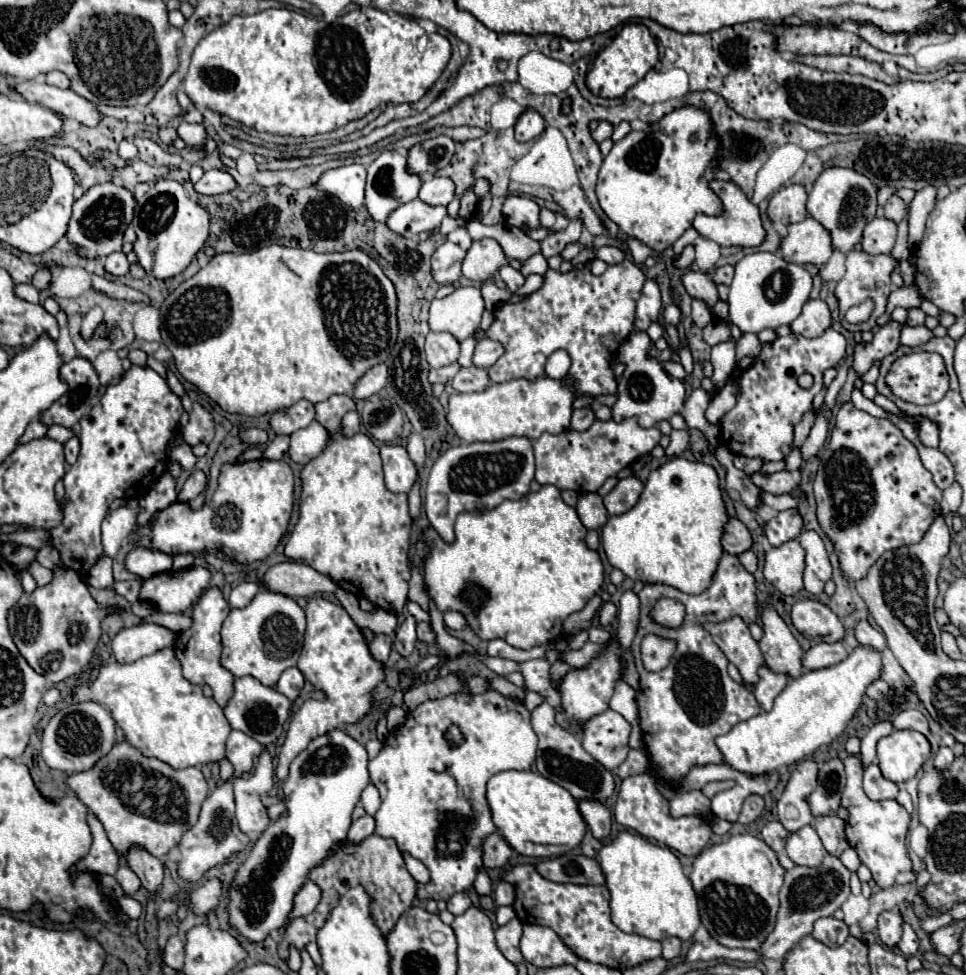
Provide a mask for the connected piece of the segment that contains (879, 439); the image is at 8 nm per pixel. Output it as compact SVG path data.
M844 403L820 459L814 497L818 521L834 543L840 569L848 581L856 581L866 575L884 551L922 539L930 523L940 515L942 491L924 469L916 447L900 435L892 421L870 417L852 403Z

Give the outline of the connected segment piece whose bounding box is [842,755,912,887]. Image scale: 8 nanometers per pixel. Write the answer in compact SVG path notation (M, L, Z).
M848 755L844 759L846 767L846 789L842 795L842 805L848 809L850 817L846 821L848 843L856 849L862 863L872 871L874 881L880 887L892 887L900 873L912 873L912 861L906 849L906 831L910 825L910 813L896 801L870 801L860 785L862 765L860 759Z

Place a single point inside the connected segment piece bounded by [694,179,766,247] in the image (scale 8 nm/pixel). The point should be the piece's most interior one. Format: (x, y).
(740, 225)

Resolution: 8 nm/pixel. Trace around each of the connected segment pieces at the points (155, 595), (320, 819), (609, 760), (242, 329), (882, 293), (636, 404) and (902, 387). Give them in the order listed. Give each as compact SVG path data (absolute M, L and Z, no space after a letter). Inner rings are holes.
M192 565L182 571L168 571L144 581L140 599L152 603L162 613L182 613L190 609L208 587L210 571Z
M334 729L328 735L328 741L324 747L316 749L316 753L308 753L308 747L290 763L290 775L282 783L282 789L286 793L286 807L288 813L282 815L278 821L274 821L256 841L252 847L248 859L238 869L232 887L228 889L230 895L230 923L236 927L240 935L244 935L250 941L262 941L268 933L282 929L288 925L286 915L292 909L292 897L300 885L304 885L308 877L308 869L312 865L320 865L328 853L346 839L346 833L350 829L350 815L356 803L360 801L360 793L370 783L368 775L368 753L366 749L352 737L346 735L344 729Z
M606 709L574 729L580 733L582 747L606 769L616 769L628 757L628 737L632 725L620 713Z
M270 245L252 253L220 253L210 259L210 263L200 269L194 277L186 279L180 287L176 287L166 301L160 307L160 317L162 317L162 341L174 355L178 371L194 383L202 393L208 393L212 401L216 401L224 411L228 413L240 413L240 415L266 415L266 413L276 413L278 409L286 409L294 405L300 399L308 399L312 403L326 401L330 395L352 395L356 383L360 377L372 369L378 363L384 363L396 345L398 339L398 297L392 281L384 275L382 267L364 251L360 249L350 249L344 253L316 253L310 249L300 249L300 247L282 247L282 245Z
M852 249L848 253L848 259L846 259L846 275L836 285L836 297L838 297L838 303L840 303L840 319L844 321L844 313L850 307L870 299L874 303L874 311L872 311L870 319L864 321L864 331L870 331L872 327L876 327L876 319L886 311L886 299L888 299L890 291L894 289L892 281L890 281L890 275L896 267L898 267L898 259L894 259L892 255L884 255L884 253L882 255L870 255L870 253Z
M630 333L618 349L616 361L626 361L628 367L622 375L622 381L618 383L618 401L612 407L614 421L636 417L640 427L656 427L660 421L666 421L682 411L686 399L684 381L668 375L656 359L648 359L648 341L650 339L646 333Z
M910 353L896 359L886 375L896 397L916 405L936 403L948 393L948 371L938 353Z

